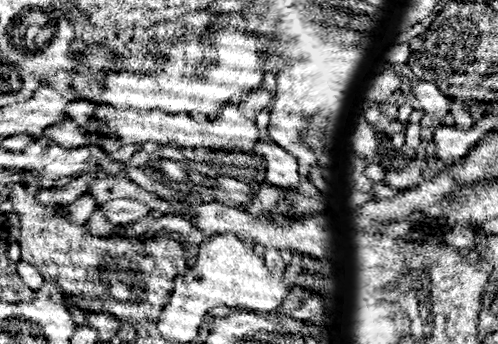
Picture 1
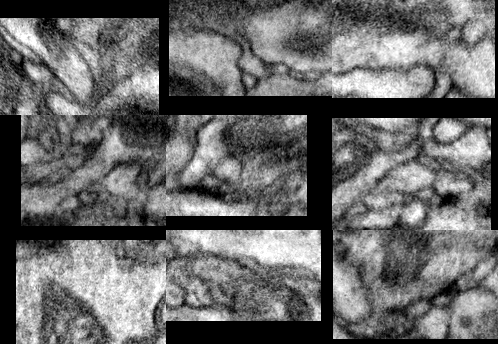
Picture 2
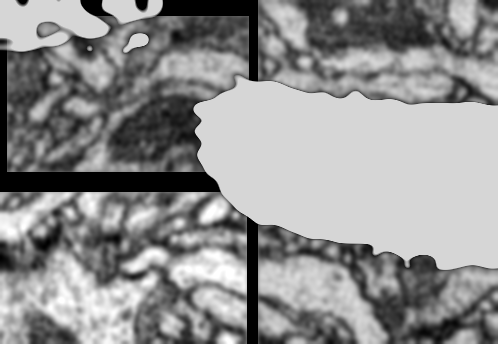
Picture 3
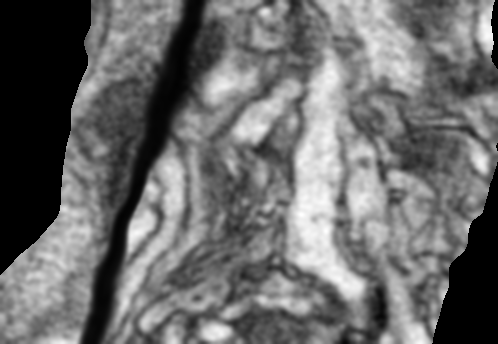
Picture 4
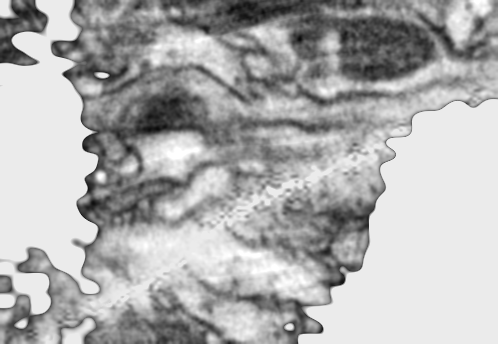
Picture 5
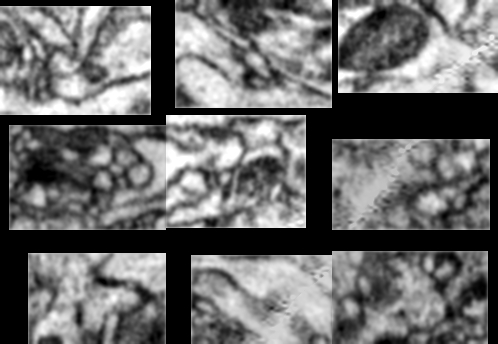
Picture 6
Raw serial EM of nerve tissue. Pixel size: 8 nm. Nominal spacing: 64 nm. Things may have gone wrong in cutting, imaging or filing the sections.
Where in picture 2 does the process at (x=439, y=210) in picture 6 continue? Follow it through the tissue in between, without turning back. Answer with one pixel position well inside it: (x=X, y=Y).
(x=407, y=178)

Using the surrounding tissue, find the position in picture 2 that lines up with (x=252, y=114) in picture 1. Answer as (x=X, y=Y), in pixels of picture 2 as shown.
(x=259, y=79)

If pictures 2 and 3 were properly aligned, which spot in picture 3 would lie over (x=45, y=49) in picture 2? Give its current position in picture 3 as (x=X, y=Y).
(x=78, y=58)

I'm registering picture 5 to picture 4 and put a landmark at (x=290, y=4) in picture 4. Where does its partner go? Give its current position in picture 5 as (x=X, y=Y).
(x=93, y=201)

